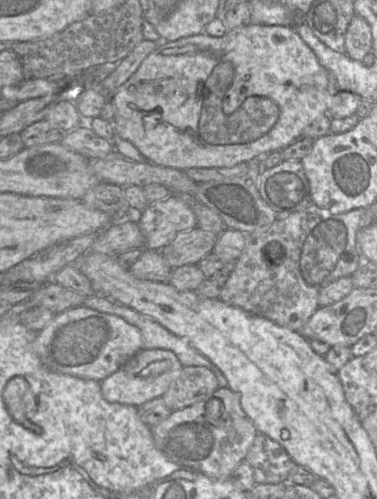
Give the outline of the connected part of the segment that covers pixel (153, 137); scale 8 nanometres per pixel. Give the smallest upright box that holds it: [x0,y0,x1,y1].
[112,24,336,171]

